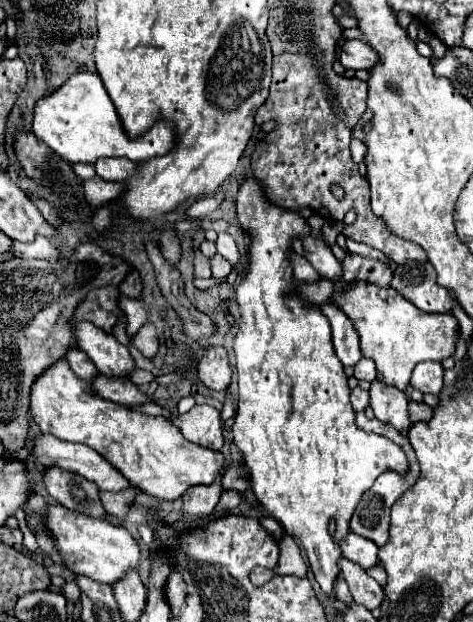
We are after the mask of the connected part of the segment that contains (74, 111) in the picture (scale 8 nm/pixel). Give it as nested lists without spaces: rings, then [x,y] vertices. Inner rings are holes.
[[[88,71],[70,75],[62,87],[36,101],[32,133],[70,163],[96,163],[98,157],[126,157],[132,161],[146,161],[150,157],[168,153],[168,149],[174,145],[174,131],[168,121],[158,121],[150,133],[130,139],[124,133],[102,79],[98,73]]]

